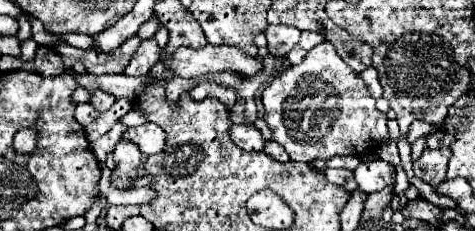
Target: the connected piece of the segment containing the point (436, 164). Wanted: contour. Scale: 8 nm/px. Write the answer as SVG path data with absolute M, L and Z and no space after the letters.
M443 147L443 149L425 149L423 155L413 163L413 171L417 177L421 177L423 181L427 181L429 185L437 185L441 181L445 181L445 171L447 171L447 161L451 157L451 149Z

